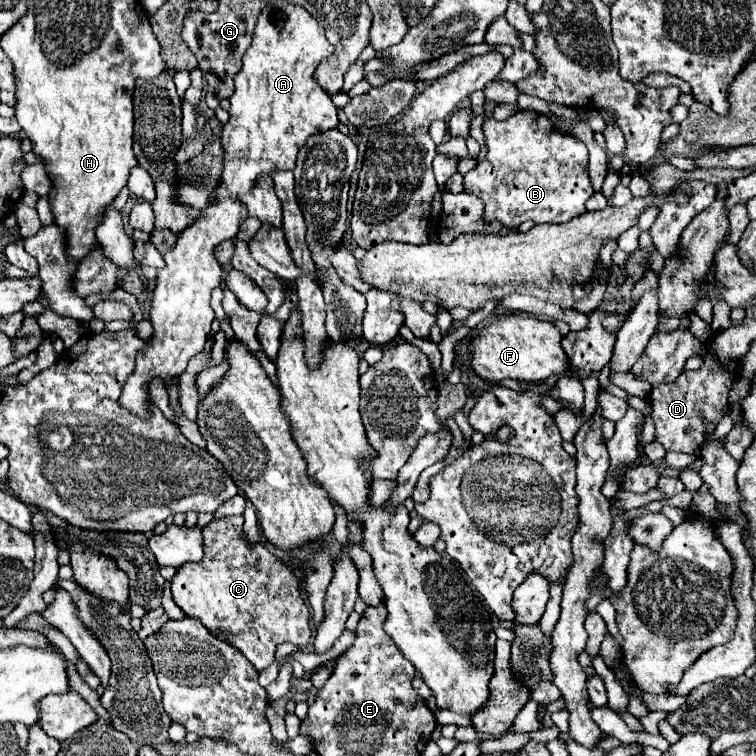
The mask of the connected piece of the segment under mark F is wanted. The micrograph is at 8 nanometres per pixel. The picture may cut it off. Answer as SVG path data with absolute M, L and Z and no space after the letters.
M504 314L468 340L472 358L470 366L480 378L488 382L500 382L502 378L512 378L518 382L542 382L550 376L570 376L570 364L560 340L562 336L552 322Z

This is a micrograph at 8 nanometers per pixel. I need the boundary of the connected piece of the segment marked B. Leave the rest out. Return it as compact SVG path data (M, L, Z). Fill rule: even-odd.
M518 110L502 122L490 118L482 130L488 154L464 176L464 190L482 198L488 222L498 220L504 226L516 226L526 220L564 224L586 212L584 204L594 190L588 178L588 150L584 142L562 134L548 116L532 110Z

